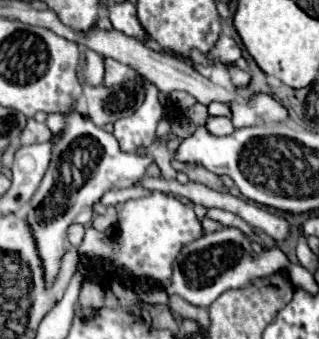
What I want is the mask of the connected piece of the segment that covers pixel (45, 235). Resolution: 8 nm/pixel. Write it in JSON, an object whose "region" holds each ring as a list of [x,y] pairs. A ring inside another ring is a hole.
{"region":[[[72,111],[72,115],[52,113],[48,115],[46,125],[54,137],[52,159],[40,187],[30,201],[26,223],[32,229],[38,255],[42,259],[44,281],[50,287],[60,271],[68,227],[72,223],[88,225],[94,215],[94,205],[100,203],[106,191],[126,189],[140,183],[146,175],[148,165],[154,163],[154,157],[120,151],[118,141],[112,133],[96,127],[88,117],[80,115],[78,111]]]}

